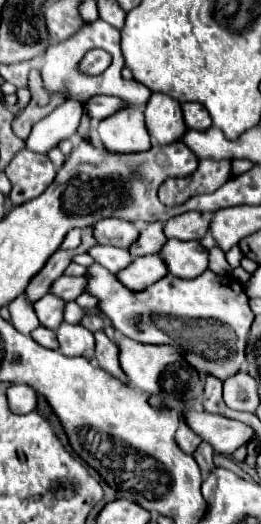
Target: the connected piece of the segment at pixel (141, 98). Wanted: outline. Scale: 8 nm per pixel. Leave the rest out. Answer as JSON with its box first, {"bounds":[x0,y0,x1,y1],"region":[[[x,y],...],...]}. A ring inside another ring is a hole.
{"bounds":[39,20,151,105],"region":[[[95,20],[95,22],[83,24],[81,30],[77,34],[73,34],[71,38],[67,38],[65,42],[51,44],[45,50],[43,64],[41,64],[39,72],[41,72],[41,78],[43,78],[43,88],[49,94],[57,92],[57,94],[63,94],[69,100],[87,100],[91,96],[109,95],[117,96],[128,104],[145,105],[149,100],[151,90],[143,86],[143,84],[139,84],[139,82],[125,80],[121,76],[121,68],[123,68],[123,54],[121,54],[121,48],[119,48],[119,30],[115,26],[103,22],[103,20]],[[93,48],[101,48],[101,50],[105,50],[105,52],[109,52],[113,56],[111,66],[99,76],[89,76],[89,74],[83,74],[79,70],[81,58]]]}

